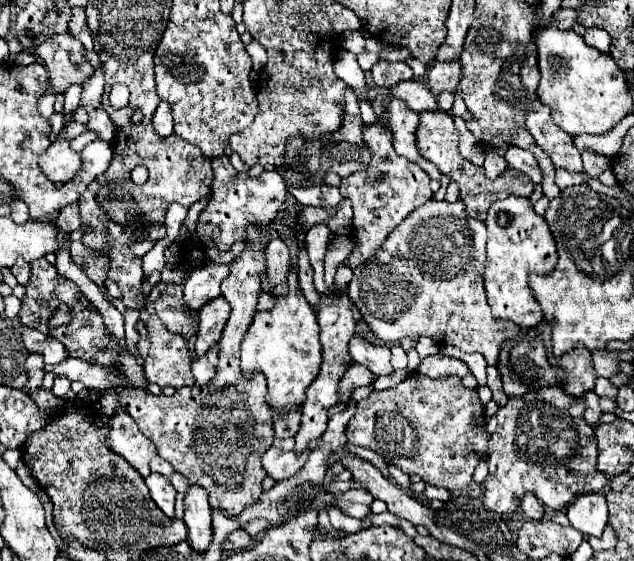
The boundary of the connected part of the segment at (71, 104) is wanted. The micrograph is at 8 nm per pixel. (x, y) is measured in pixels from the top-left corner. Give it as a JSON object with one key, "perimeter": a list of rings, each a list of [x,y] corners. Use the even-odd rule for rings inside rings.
{"perimeter":[[[75,84],[65,92],[65,122],[71,122],[71,114],[73,110],[81,104],[81,86]]]}

